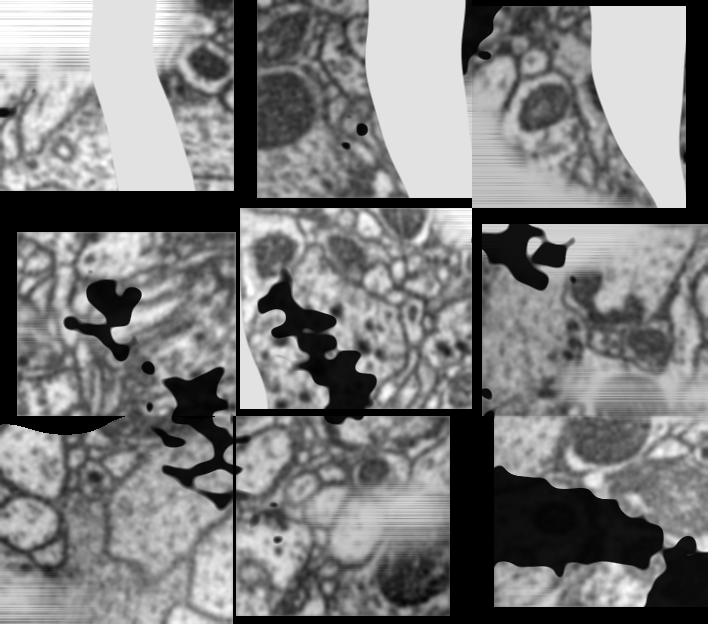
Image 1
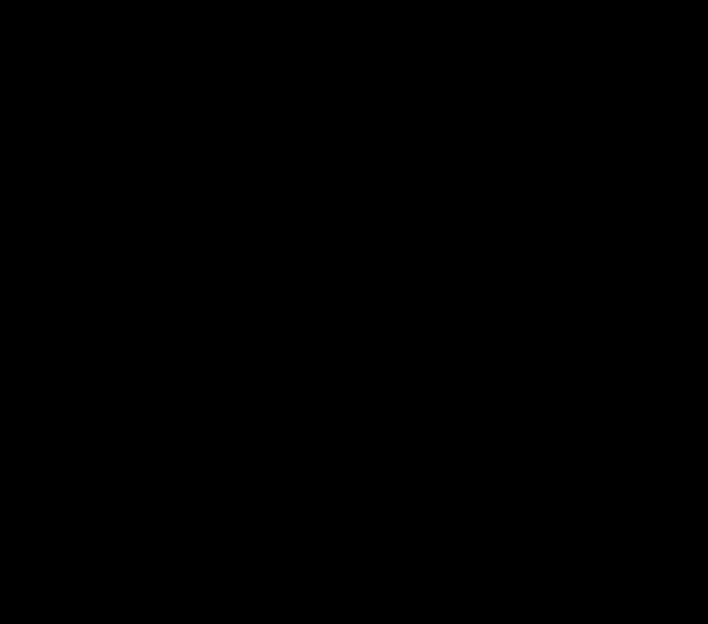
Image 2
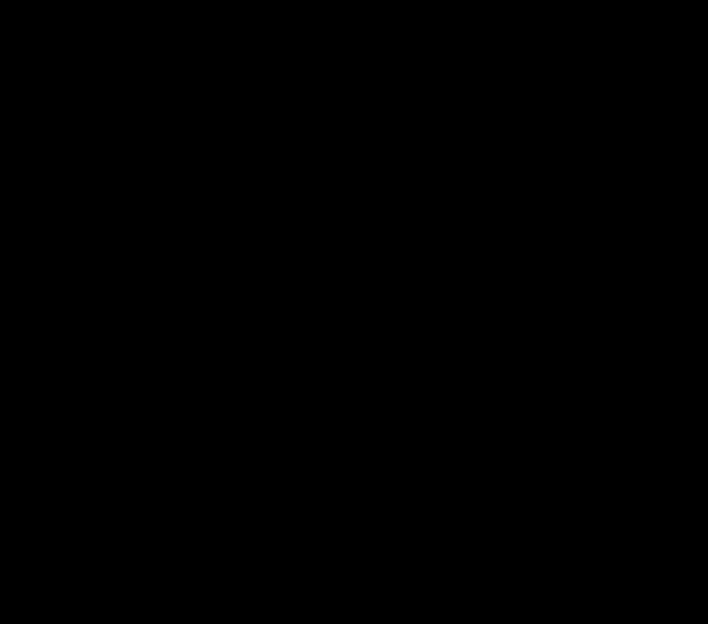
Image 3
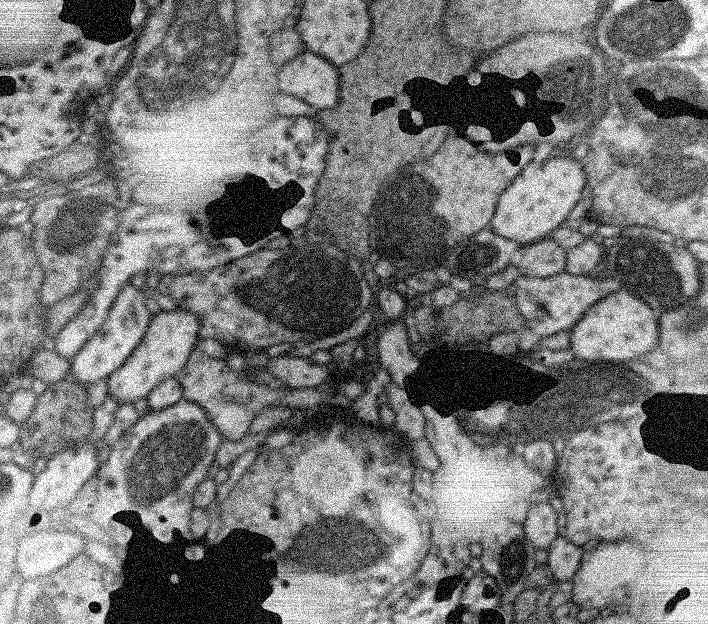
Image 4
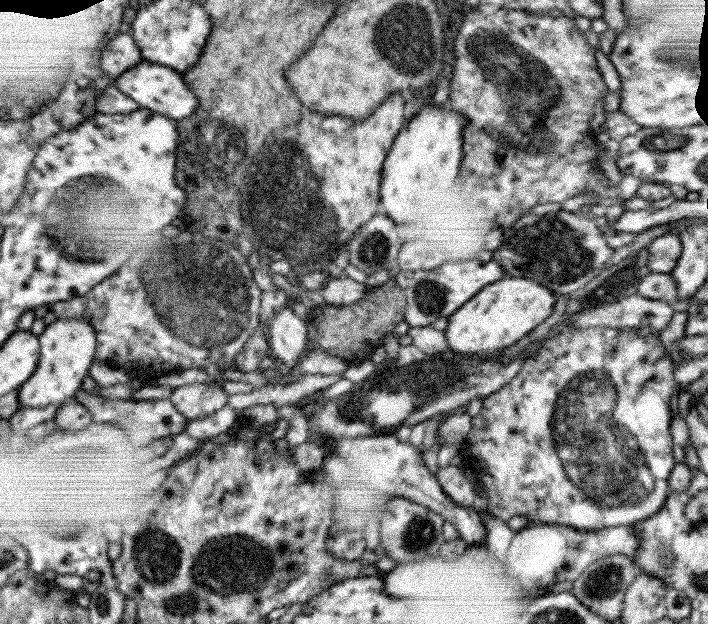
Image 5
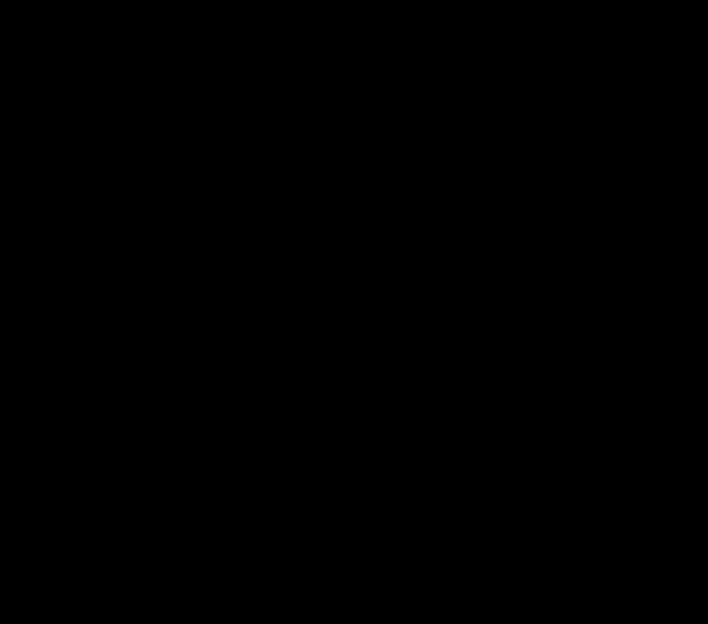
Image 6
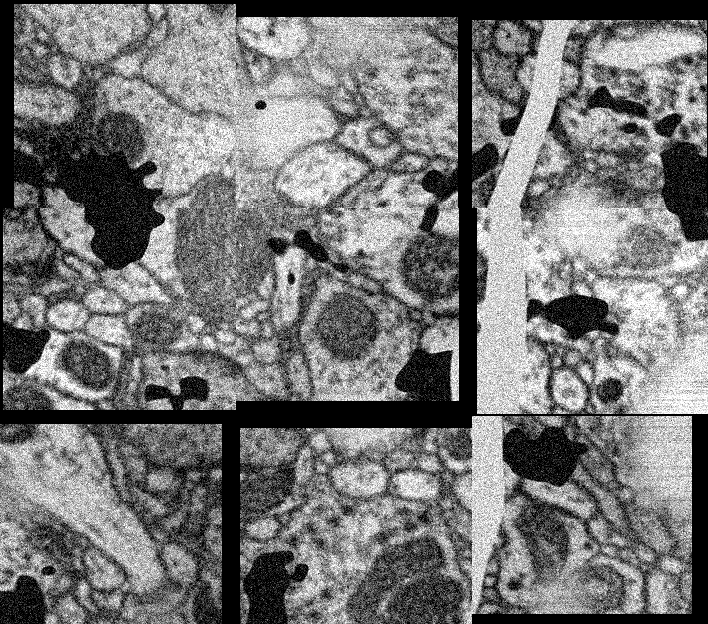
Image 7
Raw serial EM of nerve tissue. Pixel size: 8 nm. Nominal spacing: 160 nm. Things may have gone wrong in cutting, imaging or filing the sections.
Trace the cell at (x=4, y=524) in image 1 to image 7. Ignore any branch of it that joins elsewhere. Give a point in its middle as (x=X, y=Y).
(x=313, y=177)

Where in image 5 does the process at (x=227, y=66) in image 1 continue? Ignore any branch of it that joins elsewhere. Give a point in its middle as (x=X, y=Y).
(x=123, y=54)

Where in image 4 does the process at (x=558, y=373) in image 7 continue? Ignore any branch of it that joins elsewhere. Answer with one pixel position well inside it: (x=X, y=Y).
(x=118, y=342)

